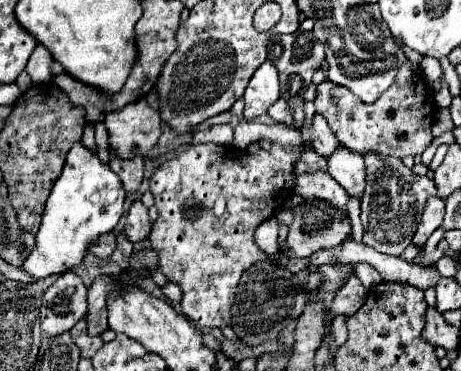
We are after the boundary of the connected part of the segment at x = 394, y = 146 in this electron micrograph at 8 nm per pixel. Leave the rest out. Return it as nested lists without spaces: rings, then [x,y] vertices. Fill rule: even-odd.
[[[407,60],[403,66],[399,66],[395,82],[381,94],[381,98],[373,104],[365,104],[351,90],[345,86],[337,86],[329,80],[321,82],[317,86],[317,98],[315,98],[315,110],[321,114],[331,130],[335,130],[335,136],[339,142],[355,150],[357,154],[375,152],[381,156],[421,156],[423,150],[433,142],[431,126],[435,118],[435,102],[433,102],[433,90],[429,98],[427,84],[421,76],[419,64]]]

